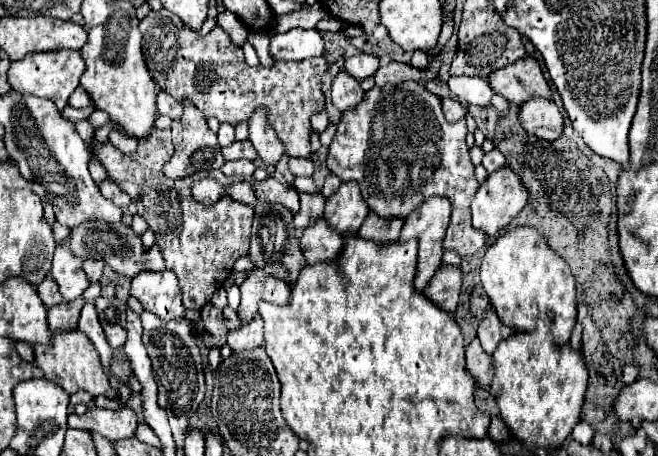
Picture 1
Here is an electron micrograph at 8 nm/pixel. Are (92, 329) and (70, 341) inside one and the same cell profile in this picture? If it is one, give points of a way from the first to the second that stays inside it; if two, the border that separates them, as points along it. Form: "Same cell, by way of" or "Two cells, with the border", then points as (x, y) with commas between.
Two cells, with the border (77, 329), (82, 331), (87, 336), (87, 339), (91, 340), (94, 348), (98, 351), (104, 370), (108, 373)

